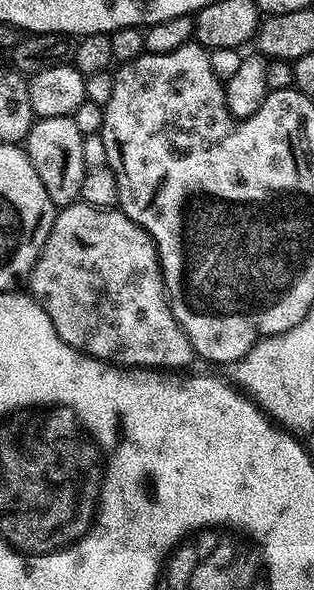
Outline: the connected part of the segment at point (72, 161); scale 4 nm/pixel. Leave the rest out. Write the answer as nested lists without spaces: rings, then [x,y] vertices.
[[[48,117],[47,119],[35,118],[24,140],[26,156],[32,161],[32,169],[36,169],[36,177],[40,177],[40,185],[44,185],[48,197],[54,202],[55,208],[71,207],[79,202],[80,185],[84,185],[84,177],[88,168],[84,161],[84,134],[77,128],[73,117]]]

